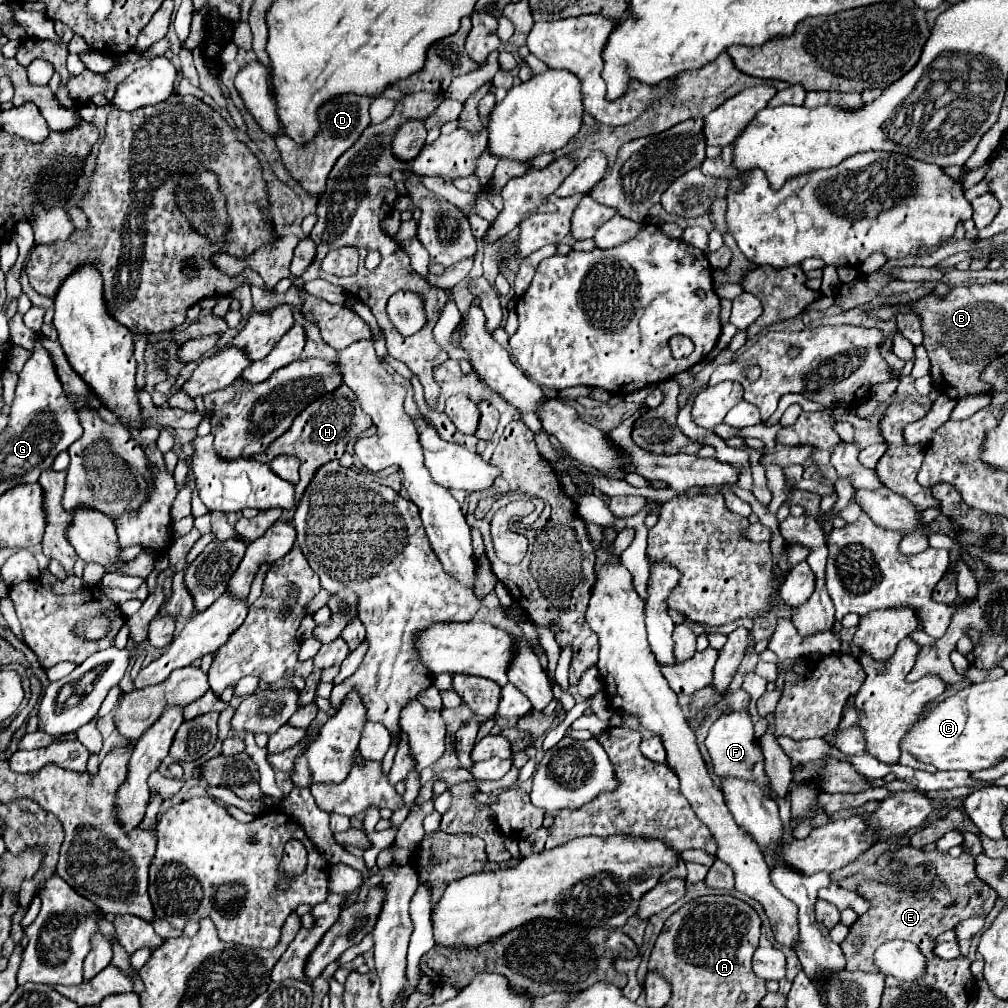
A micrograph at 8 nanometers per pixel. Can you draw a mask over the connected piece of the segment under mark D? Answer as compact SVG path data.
M340 95L340 97L332 99L332 101L328 101L324 107L320 107L322 131L306 147L304 145L296 147L296 143L290 137L286 137L286 135L276 137L276 145L280 149L284 167L288 169L288 173L292 175L292 179L302 185L302 189L308 195L318 197L318 195L324 193L324 185L328 181L328 173L332 171L336 159L348 147L352 147L352 143L356 143L356 139L360 137L360 133L364 131L364 127L368 127L368 123L370 123L370 115L368 115L370 103L372 103L370 97L360 97L360 95Z

